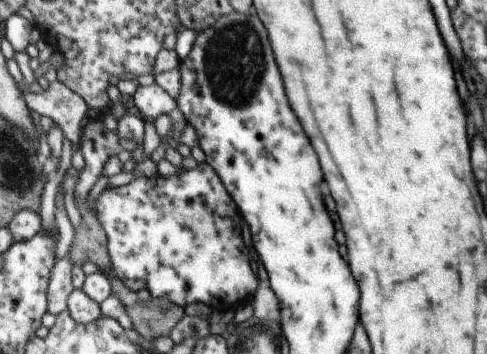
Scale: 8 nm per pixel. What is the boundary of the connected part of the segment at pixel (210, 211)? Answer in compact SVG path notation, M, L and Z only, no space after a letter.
M209 164L182 171L177 171L179 176L138 177L124 186L102 191L95 209L106 231L112 270L133 293L147 289L153 298L172 301L182 308L191 303L206 303L213 311L229 307L238 310L251 302L259 285L258 274L256 269L251 269L248 249L241 236L242 216Z

